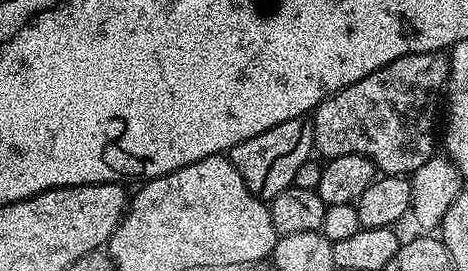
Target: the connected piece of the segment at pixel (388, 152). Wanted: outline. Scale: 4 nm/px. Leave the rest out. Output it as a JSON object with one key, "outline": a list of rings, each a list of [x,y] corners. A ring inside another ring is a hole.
{"outline":[[[446,51],[412,53],[411,55],[400,57],[388,65],[376,69],[372,73],[368,73],[368,77],[364,77],[360,81],[356,81],[344,89],[340,89],[335,95],[329,95],[321,105],[314,108],[312,112],[312,122],[314,125],[314,151],[326,161],[335,159],[336,157],[344,157],[345,155],[363,155],[373,161],[375,168],[377,168],[382,175],[412,176],[414,171],[420,169],[425,162],[428,162],[429,159],[436,155],[436,149],[434,149],[434,118],[436,118],[437,115],[439,118],[440,107],[438,111],[438,98],[443,98],[446,90],[446,82],[448,80],[450,80],[450,56]]]}

